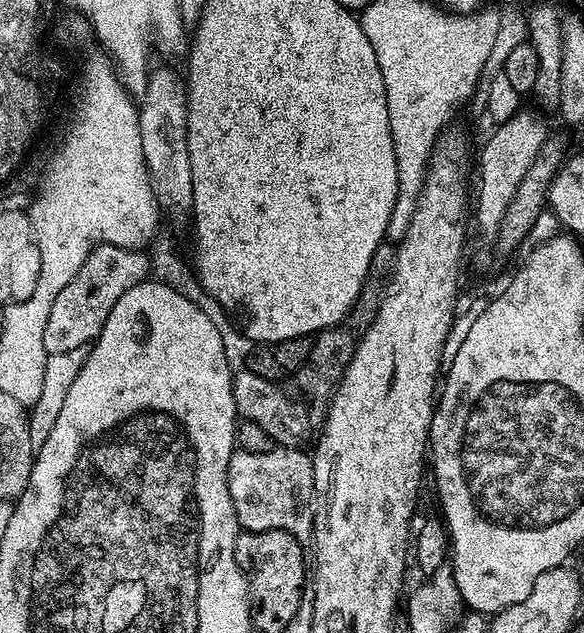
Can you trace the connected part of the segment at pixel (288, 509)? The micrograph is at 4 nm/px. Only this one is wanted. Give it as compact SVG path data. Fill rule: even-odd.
M273 447L265 453L251 453L241 448L233 452L228 464L228 486L241 530L286 531L300 545L313 544L318 512L316 484L311 456L304 451L300 447Z

